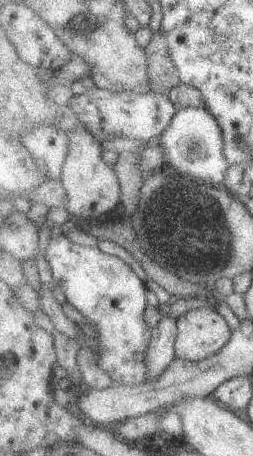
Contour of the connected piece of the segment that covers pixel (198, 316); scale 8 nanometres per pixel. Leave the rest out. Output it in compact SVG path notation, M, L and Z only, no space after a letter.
M217 308L193 309L178 317L178 320L177 350L183 360L207 360L233 340L234 330Z

